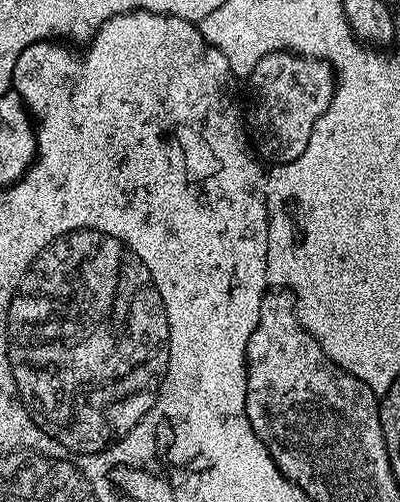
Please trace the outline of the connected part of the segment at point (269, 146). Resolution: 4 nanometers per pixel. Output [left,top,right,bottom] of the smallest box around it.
[245,51,336,166]

